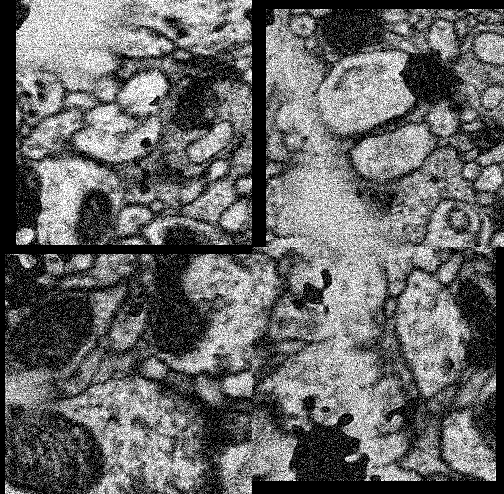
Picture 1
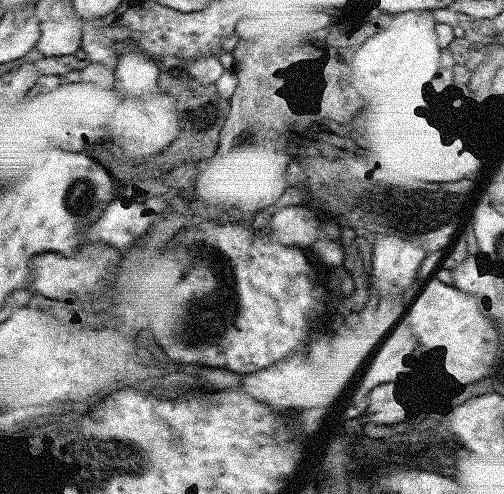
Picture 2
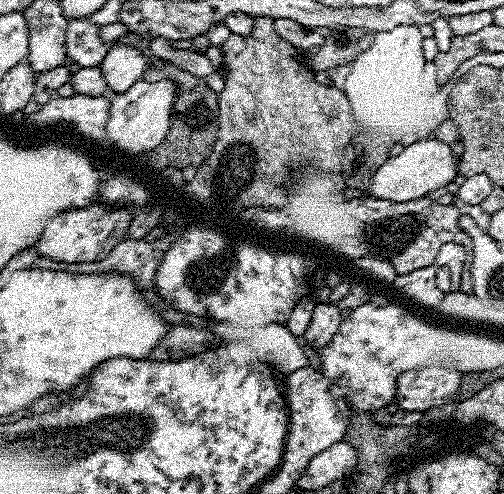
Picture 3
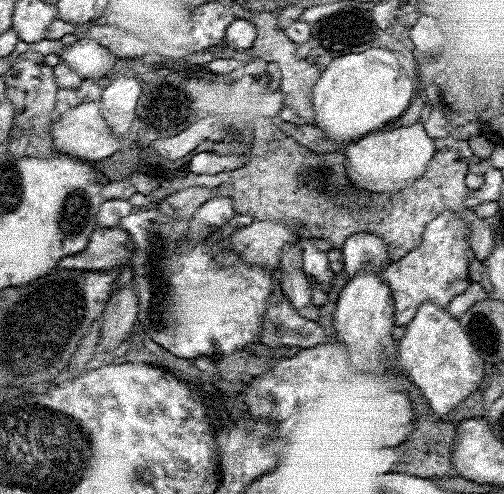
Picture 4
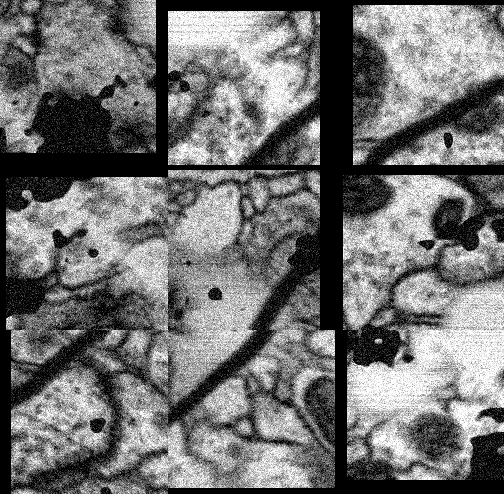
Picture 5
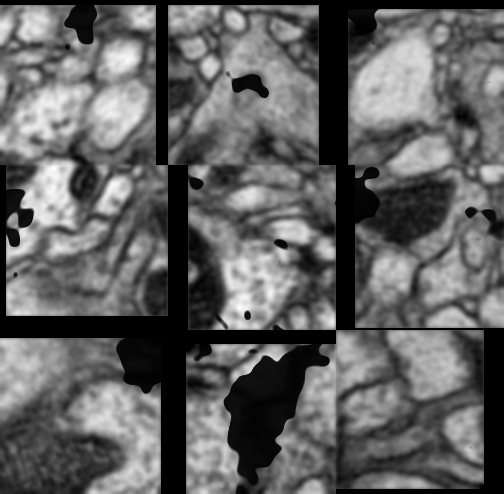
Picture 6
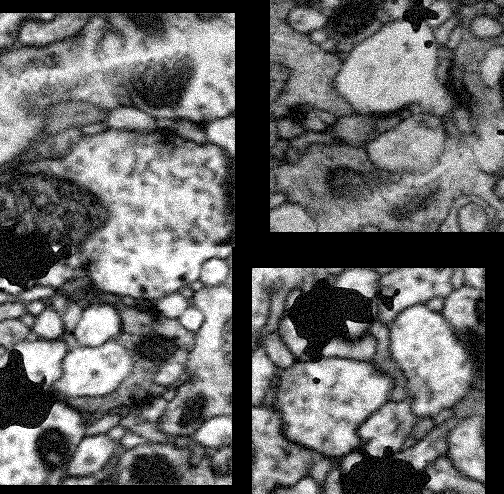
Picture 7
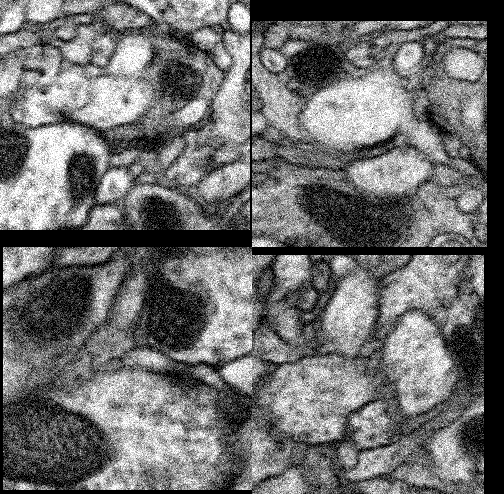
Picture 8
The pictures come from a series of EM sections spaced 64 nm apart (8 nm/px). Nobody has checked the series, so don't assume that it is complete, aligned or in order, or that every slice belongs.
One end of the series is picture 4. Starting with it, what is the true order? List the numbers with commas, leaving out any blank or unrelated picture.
4, 1, 8, 7, 6, 2, 3, 5

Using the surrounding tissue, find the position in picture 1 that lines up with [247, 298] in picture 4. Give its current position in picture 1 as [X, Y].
[252, 292]

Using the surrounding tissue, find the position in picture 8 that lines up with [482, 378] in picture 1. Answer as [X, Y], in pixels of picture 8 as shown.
[462, 404]

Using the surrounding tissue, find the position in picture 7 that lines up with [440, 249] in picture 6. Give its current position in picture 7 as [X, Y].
[438, 225]

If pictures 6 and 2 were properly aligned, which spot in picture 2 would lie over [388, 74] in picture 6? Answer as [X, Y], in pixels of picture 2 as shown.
[387, 63]

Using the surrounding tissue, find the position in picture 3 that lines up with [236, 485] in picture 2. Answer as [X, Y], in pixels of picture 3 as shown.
[224, 452]

